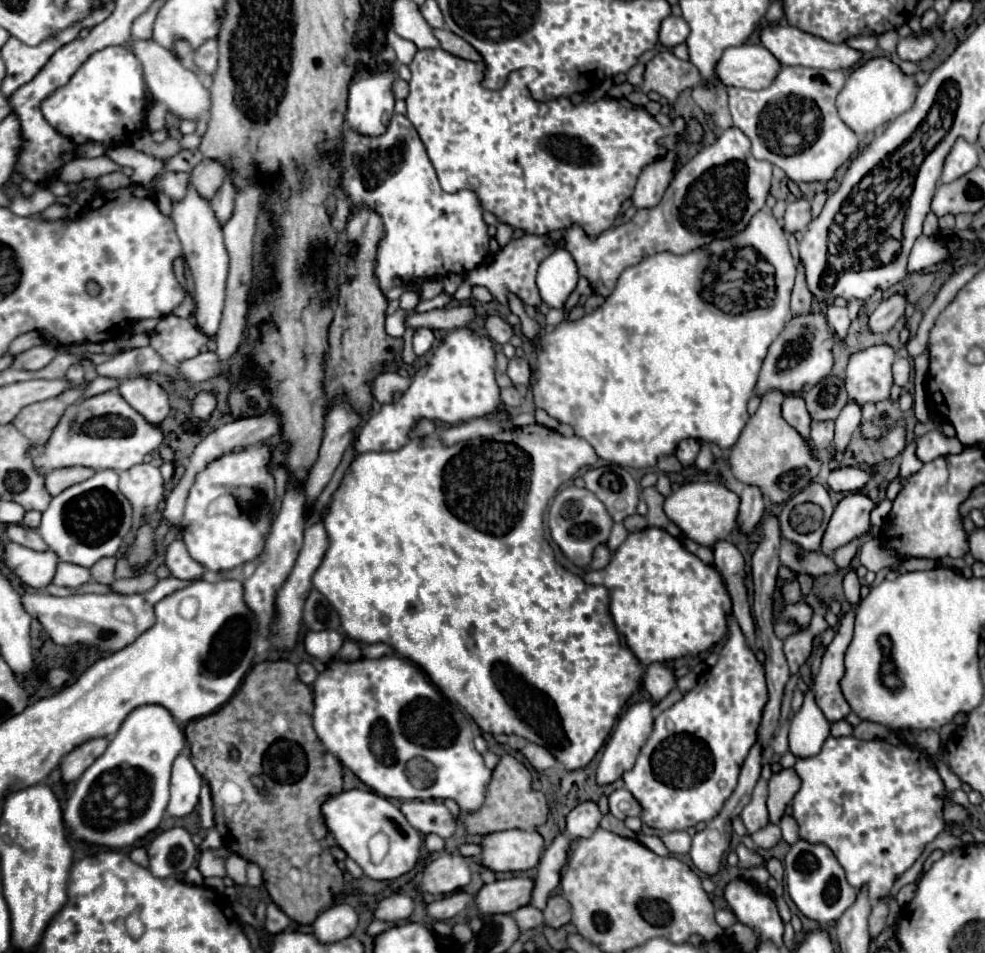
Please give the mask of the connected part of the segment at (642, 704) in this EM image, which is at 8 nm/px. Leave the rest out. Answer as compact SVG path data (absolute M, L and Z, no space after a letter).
M639 700L631 704L619 718L603 758L597 768L597 782L609 784L621 778L625 770L631 770L641 746L649 740L653 730L653 702Z

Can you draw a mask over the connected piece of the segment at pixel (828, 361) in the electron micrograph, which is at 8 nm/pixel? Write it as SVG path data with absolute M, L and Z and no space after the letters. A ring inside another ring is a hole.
M823 310L789 318L783 332L769 346L767 358L761 366L757 380L757 396L767 394L769 390L781 390L785 396L791 396L801 392L805 384L815 386L817 382L821 382L825 376L831 374L833 368L831 346L833 346L833 334L829 330L827 314Z

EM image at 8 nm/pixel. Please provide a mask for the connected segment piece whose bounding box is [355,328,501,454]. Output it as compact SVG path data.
M457 328L457 330L449 332L445 336L445 340L431 350L431 358L427 360L427 366L423 366L415 372L415 376L411 378L411 386L395 402L381 404L379 412L373 414L361 426L361 430L357 434L357 442L355 442L355 452L361 454L361 452L369 452L369 450L399 450L401 446L405 446L409 442L409 430L413 430L413 426L417 422L421 422L421 418L439 420L439 422L447 422L447 424L461 424L461 422L467 422L473 418L485 418L485 416L499 412L501 388L495 382L495 368L497 368L495 348L487 336L479 336L469 328Z

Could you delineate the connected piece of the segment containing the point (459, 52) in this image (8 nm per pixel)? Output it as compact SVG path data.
M434 29L436 38L441 42L441 48L457 58L465 58L469 62L481 62L481 56L475 52L473 46L469 46L463 38L459 38L457 34L445 30L445 29Z

